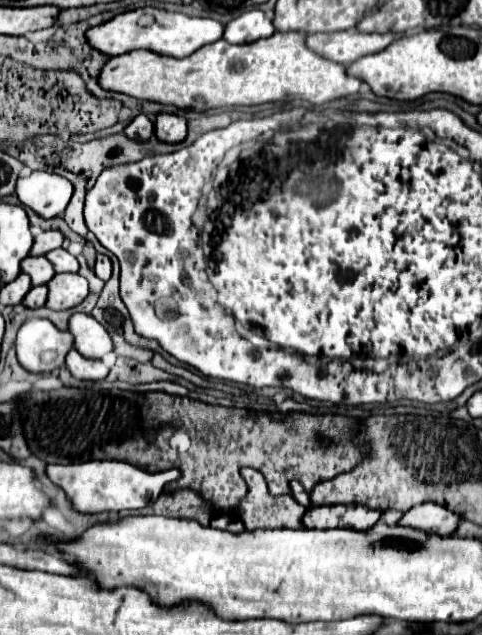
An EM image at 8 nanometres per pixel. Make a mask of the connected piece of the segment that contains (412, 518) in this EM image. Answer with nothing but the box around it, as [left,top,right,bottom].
[399,502,459,536]

